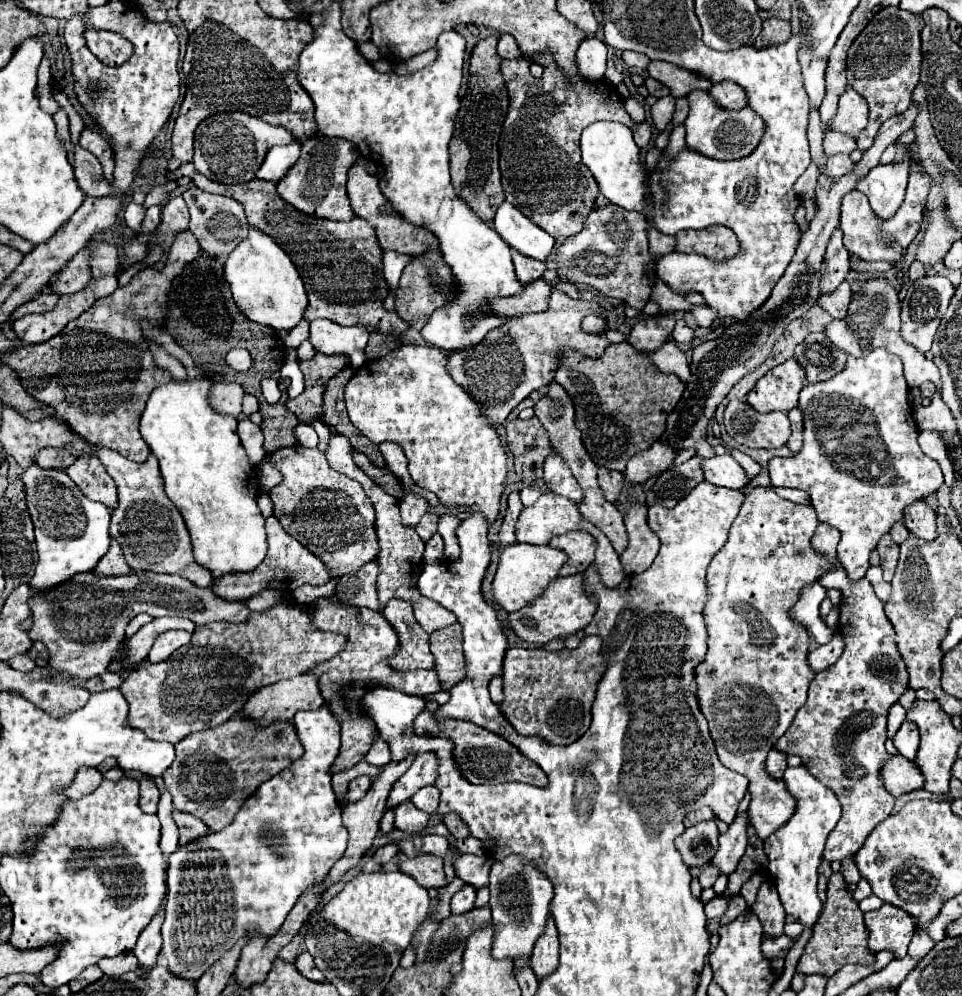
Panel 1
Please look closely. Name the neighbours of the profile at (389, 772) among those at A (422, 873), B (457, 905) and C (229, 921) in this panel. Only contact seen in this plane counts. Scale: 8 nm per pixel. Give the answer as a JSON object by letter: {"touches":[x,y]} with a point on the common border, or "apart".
{"A":"apart","B":"apart","C":{"touches":[346,840]}}

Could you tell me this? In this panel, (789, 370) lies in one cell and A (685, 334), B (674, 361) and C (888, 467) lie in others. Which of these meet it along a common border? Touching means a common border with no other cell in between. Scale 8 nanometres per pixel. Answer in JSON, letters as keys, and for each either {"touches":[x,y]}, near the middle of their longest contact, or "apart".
{"A":"apart","B":"apart","C":{"touches":[799,393]}}

